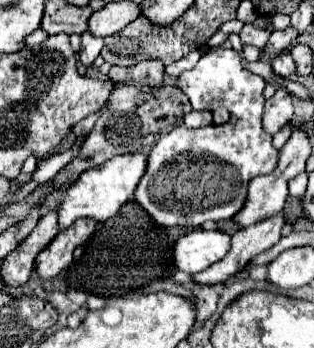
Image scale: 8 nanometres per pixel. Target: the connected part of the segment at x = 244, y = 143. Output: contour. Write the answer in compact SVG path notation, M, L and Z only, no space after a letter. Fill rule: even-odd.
M218 47L210 53L204 53L194 69L184 71L176 85L188 95L194 109L216 109L222 105L230 111L232 117L226 125L208 125L202 129L176 127L162 135L148 155L146 173L134 191L134 201L162 227L200 227L204 221L230 219L246 201L248 181L256 175L268 175L274 165L278 165L278 151L272 147L272 137L266 135L260 125L264 107L262 91L266 83L260 75L254 75L242 67L238 51Z

